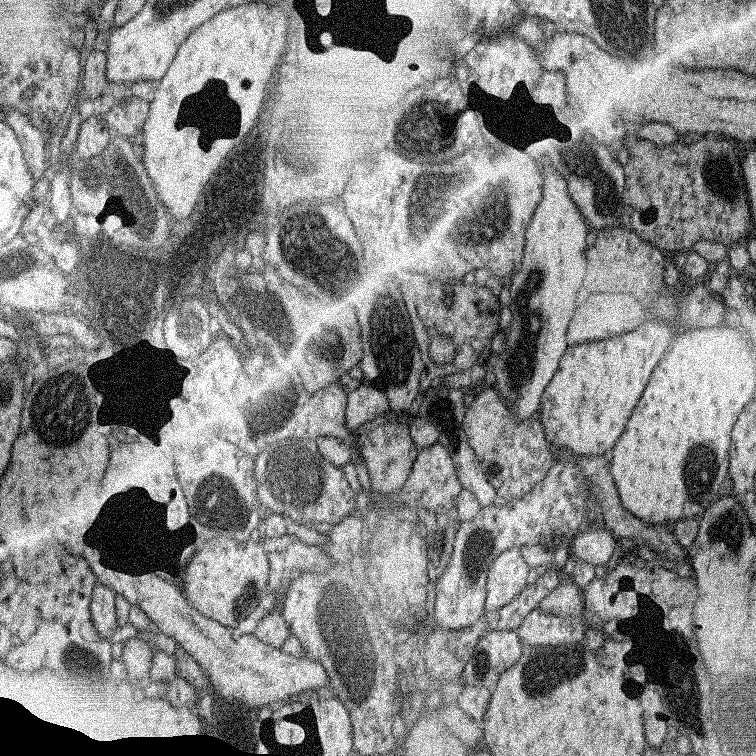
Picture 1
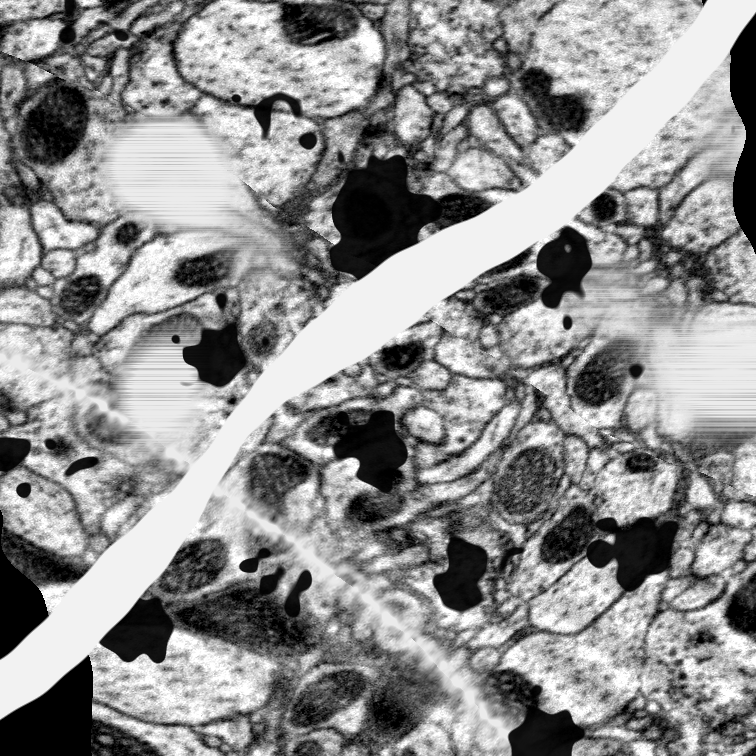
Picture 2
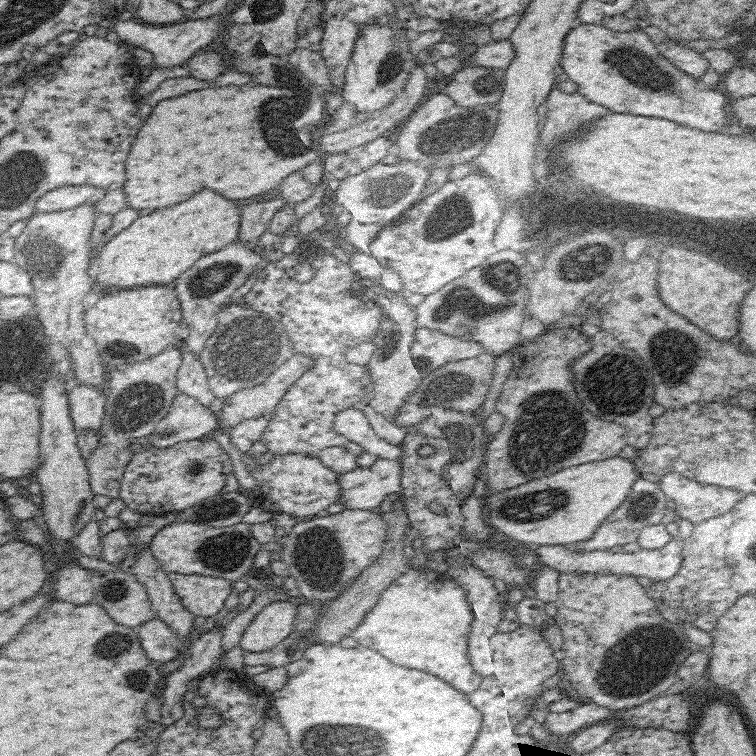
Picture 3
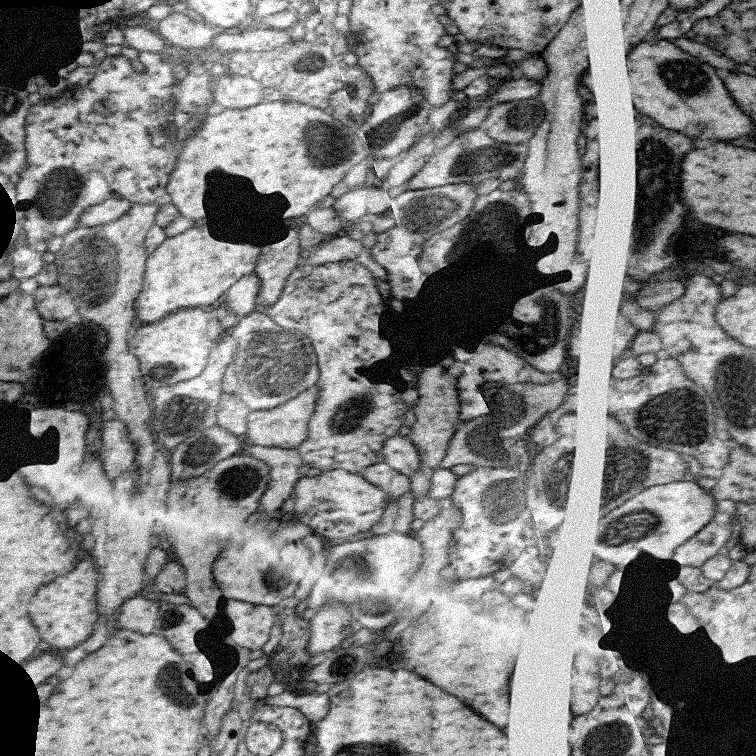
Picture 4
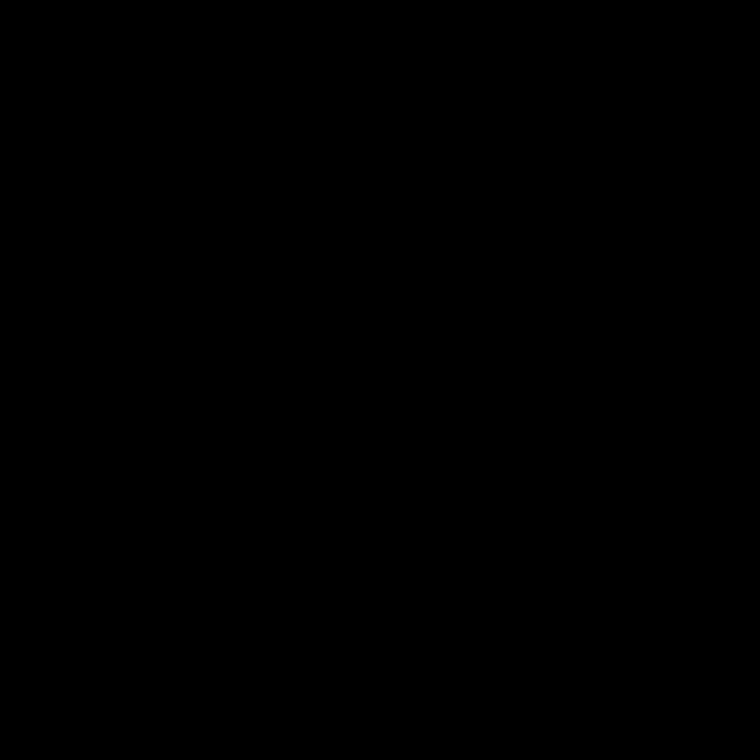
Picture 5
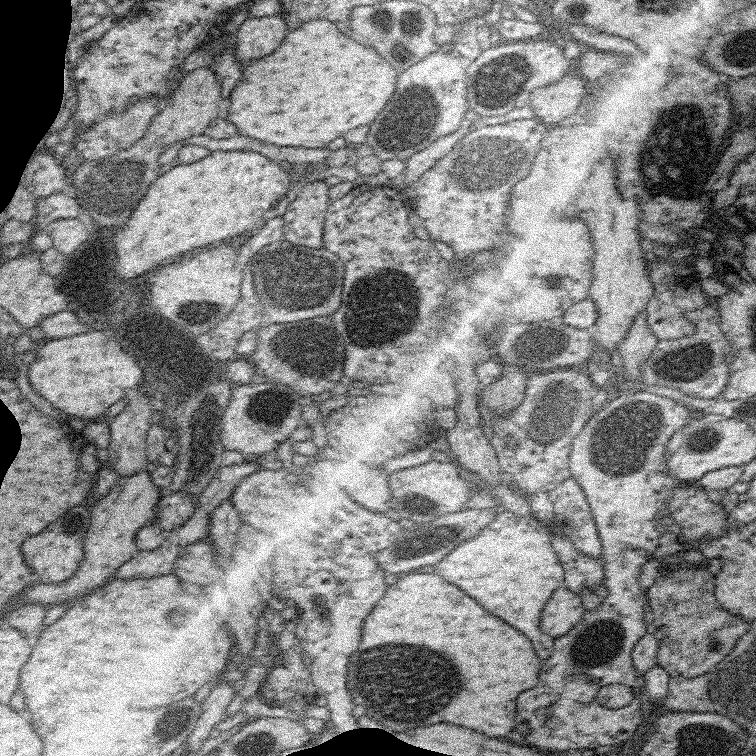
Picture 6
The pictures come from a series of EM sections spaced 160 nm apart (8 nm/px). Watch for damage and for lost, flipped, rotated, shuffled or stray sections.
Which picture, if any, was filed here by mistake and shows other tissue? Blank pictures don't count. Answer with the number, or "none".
none

